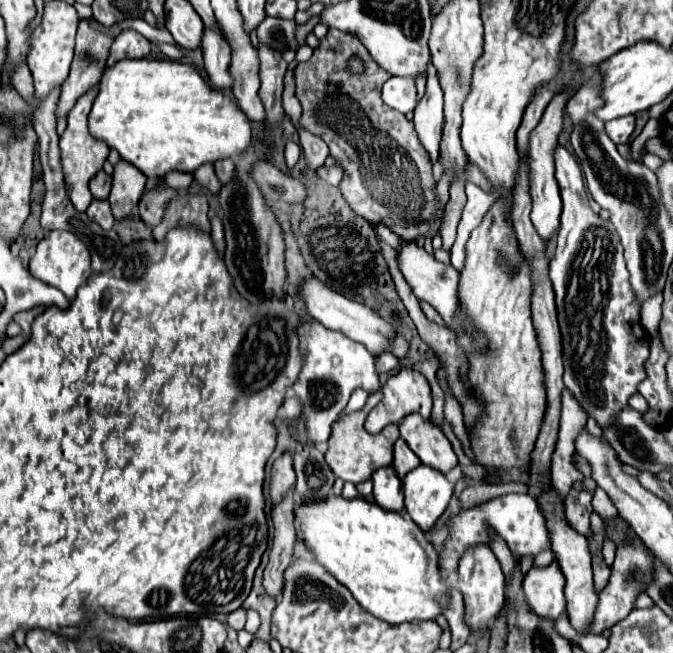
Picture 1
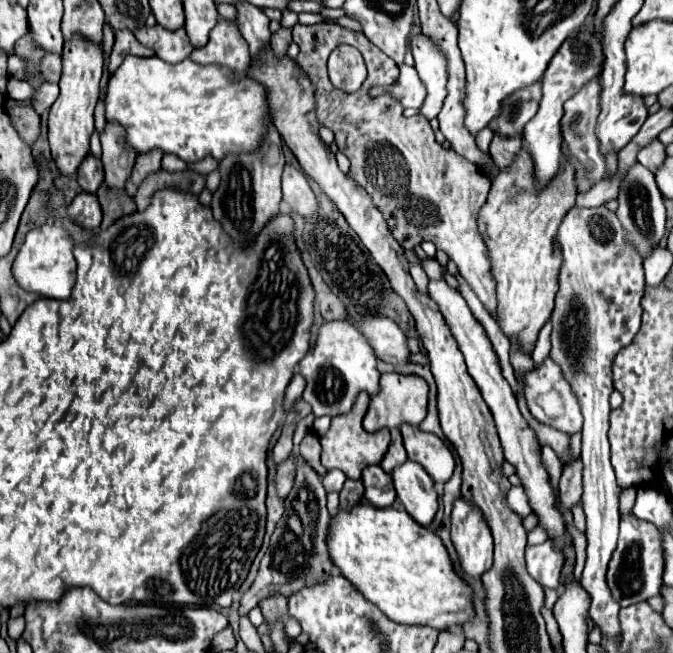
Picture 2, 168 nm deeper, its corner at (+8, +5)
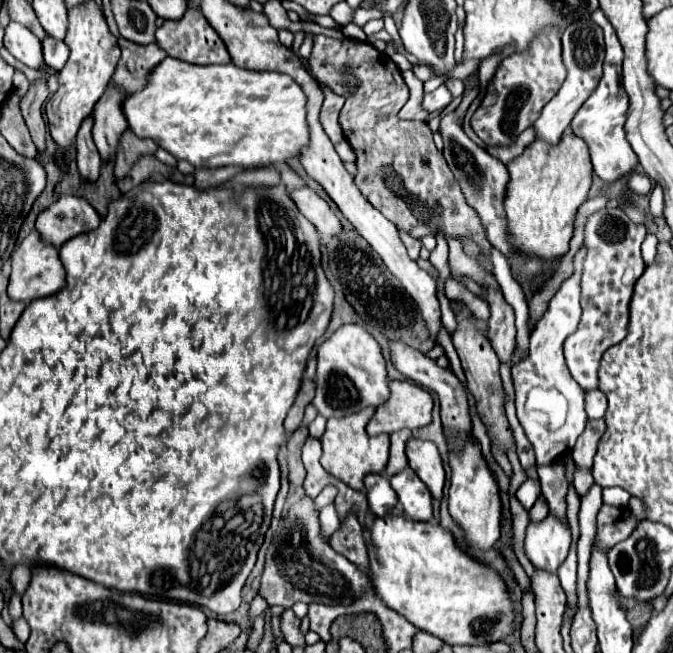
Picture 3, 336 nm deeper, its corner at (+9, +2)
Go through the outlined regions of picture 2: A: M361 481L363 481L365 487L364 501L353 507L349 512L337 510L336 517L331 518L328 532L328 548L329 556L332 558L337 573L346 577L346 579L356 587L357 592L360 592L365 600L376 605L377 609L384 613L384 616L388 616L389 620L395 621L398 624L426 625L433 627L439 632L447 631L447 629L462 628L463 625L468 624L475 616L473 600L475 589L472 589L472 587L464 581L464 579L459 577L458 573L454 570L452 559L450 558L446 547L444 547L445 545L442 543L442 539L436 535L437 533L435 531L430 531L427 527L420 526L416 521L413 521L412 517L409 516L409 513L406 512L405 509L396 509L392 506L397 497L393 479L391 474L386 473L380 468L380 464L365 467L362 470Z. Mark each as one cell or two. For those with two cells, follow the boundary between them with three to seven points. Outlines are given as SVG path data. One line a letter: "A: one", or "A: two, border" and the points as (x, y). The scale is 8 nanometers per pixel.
A: two, border (364, 501), (378, 507), (391, 506)

